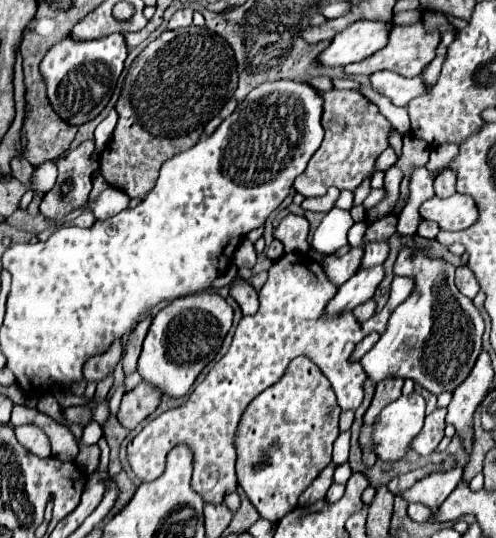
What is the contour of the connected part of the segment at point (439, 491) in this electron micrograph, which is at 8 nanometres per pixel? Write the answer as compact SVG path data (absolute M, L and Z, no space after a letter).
M455 467L445 473L431 473L425 479L417 481L411 489L407 489L403 497L409 503L423 503L431 509L437 509L459 485L461 475L463 475L463 467Z

